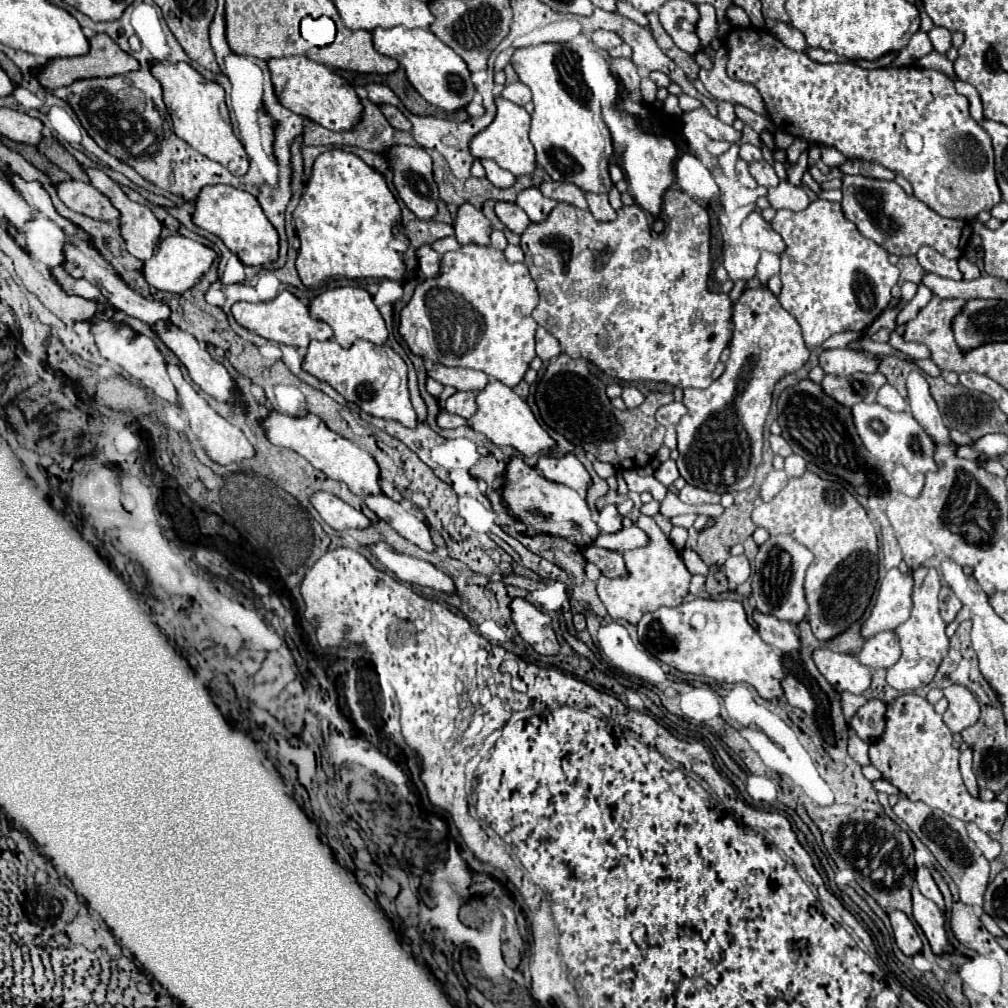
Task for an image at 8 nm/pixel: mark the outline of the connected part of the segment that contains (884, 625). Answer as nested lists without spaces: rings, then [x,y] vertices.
[[[890,569],[882,579],[876,605],[872,607],[870,617],[862,623],[860,635],[864,639],[870,639],[880,631],[892,631],[900,623],[904,623],[912,607],[910,593],[912,593],[912,577],[902,575],[898,569]]]

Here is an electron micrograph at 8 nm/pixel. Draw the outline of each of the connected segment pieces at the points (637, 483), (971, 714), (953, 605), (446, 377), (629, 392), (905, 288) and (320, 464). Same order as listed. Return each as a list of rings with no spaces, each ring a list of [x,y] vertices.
[[[624,469],[624,479],[626,479],[626,483],[628,483],[628,489],[632,489],[632,491],[638,491],[638,493],[650,493],[656,501],[662,501],[664,499],[664,495],[668,493],[668,489],[666,487],[662,487],[656,479],[652,479],[652,477],[638,477],[636,473],[634,473],[634,469]]]
[[[950,685],[944,689],[948,699],[948,709],[944,713],[944,723],[952,733],[960,733],[964,727],[970,727],[980,719],[980,707],[976,697],[962,685]]]
[[[944,585],[944,587],[940,589],[940,613],[942,613],[942,619],[944,619],[946,623],[950,623],[960,609],[962,609],[960,599],[956,599],[954,591]]]
[[[434,363],[434,367],[428,371],[428,377],[436,379],[442,385],[452,385],[458,391],[480,391],[488,383],[488,375],[482,371],[464,367],[444,367],[440,363]]]
[[[626,385],[626,387],[624,387],[624,393],[622,393],[622,399],[624,399],[624,403],[626,403],[626,409],[636,409],[636,407],[644,401],[644,395],[642,395],[636,387]]]
[[[906,281],[906,283],[902,283],[902,295],[900,295],[900,305],[896,307],[896,309],[902,309],[912,297],[914,297],[914,293],[916,293],[916,283],[912,283],[912,281]]]
[[[272,409],[266,417],[258,419],[258,425],[260,425],[260,429],[266,435],[266,439],[272,445],[294,449],[308,463],[312,463],[312,467],[320,469],[330,479],[346,483],[352,493],[356,493],[360,497],[370,495],[370,493],[380,493],[380,487],[378,487],[378,465],[376,465],[376,461],[366,451],[362,451],[360,447],[356,447],[352,441],[348,441],[342,435],[330,431],[320,417],[316,417],[312,413],[306,413],[302,417],[290,417],[290,415],[284,415],[284,413],[276,413]]]

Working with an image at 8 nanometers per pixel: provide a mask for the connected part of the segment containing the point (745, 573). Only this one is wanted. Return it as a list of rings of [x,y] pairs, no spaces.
[[[738,555],[738,557],[728,557],[726,563],[724,563],[724,573],[730,581],[732,587],[744,583],[748,577],[750,577],[750,563],[744,555]]]

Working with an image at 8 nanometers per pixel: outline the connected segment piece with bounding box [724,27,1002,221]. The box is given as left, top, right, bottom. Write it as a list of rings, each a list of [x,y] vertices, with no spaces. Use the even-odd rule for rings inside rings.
[[[732,27],[724,39],[724,45],[728,49],[728,75],[732,79],[740,79],[744,83],[752,83],[766,105],[768,117],[772,121],[772,125],[778,131],[790,133],[794,137],[804,137],[810,143],[820,143],[820,145],[828,145],[828,147],[836,147],[838,151],[842,151],[848,159],[866,159],[866,161],[876,161],[880,165],[884,165],[886,169],[904,175],[906,181],[910,181],[914,195],[924,201],[928,207],[932,207],[938,215],[942,217],[952,217],[952,219],[964,219],[964,221],[972,221],[980,211],[990,211],[994,205],[998,205],[1002,201],[1002,193],[1000,187],[996,183],[996,175],[994,175],[994,151],[992,151],[992,143],[988,133],[972,119],[970,111],[968,111],[968,99],[964,99],[964,95],[958,95],[954,89],[954,83],[948,75],[944,75],[942,71],[934,71],[934,69],[922,69],[922,67],[914,67],[914,65],[906,65],[906,67],[882,67],[882,69],[862,69],[856,63],[830,63],[830,65],[822,65],[812,61],[808,55],[804,53],[796,53],[790,51],[784,43],[780,43],[776,37],[772,37],[768,31],[758,31],[754,27]]]

